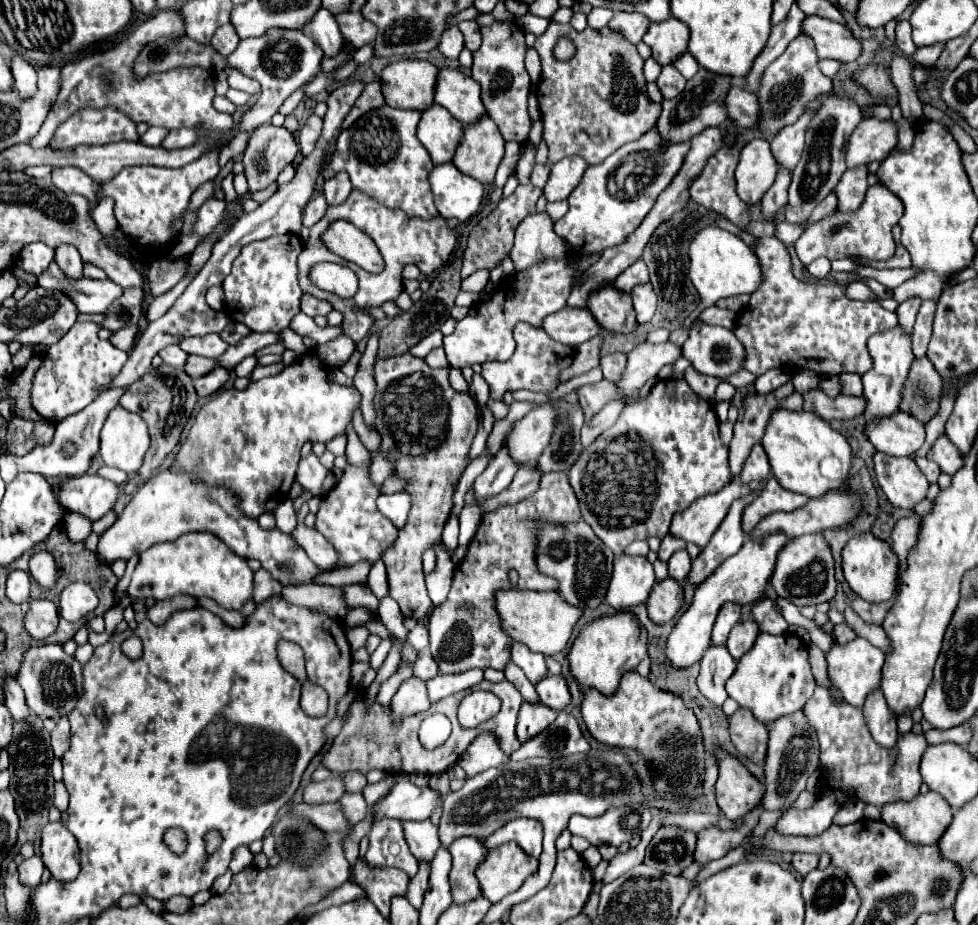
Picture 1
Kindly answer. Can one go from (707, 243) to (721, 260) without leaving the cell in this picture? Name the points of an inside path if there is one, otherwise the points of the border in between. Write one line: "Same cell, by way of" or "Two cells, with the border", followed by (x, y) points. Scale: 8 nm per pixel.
Same cell, by way of (719, 260)

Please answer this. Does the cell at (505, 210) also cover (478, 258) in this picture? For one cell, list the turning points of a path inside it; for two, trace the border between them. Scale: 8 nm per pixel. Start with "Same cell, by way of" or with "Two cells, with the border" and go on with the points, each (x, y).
Same cell, by way of (501, 235)

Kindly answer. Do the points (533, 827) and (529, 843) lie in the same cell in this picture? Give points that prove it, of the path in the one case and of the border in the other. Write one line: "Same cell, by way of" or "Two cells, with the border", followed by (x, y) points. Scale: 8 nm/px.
Same cell, by way of (527, 834)

